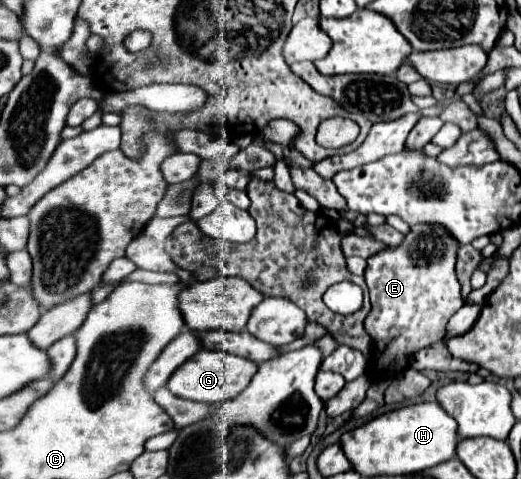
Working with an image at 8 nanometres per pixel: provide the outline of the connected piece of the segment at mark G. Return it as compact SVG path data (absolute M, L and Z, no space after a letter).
M197 351L191 359L187 359L167 381L167 389L181 397L181 399L191 399L199 403L217 403L217 401L227 401L237 397L253 379L257 373L257 363L231 355L227 351Z

